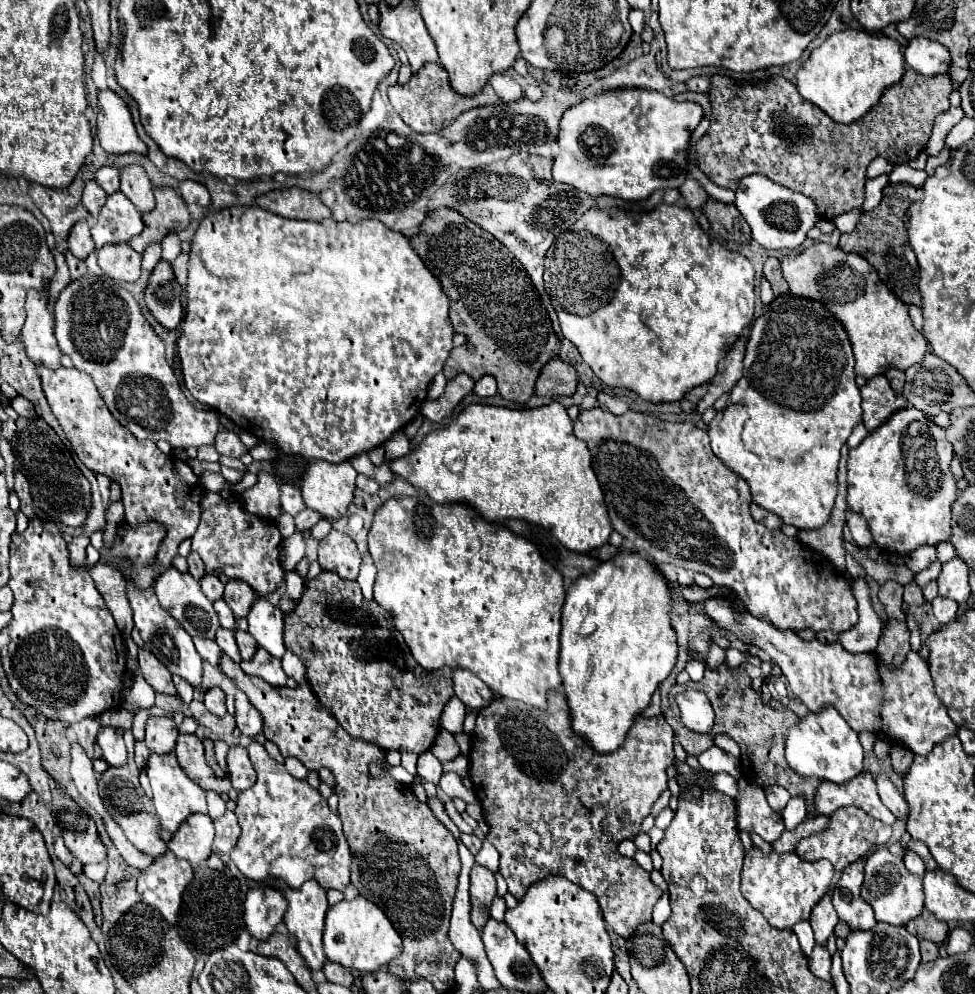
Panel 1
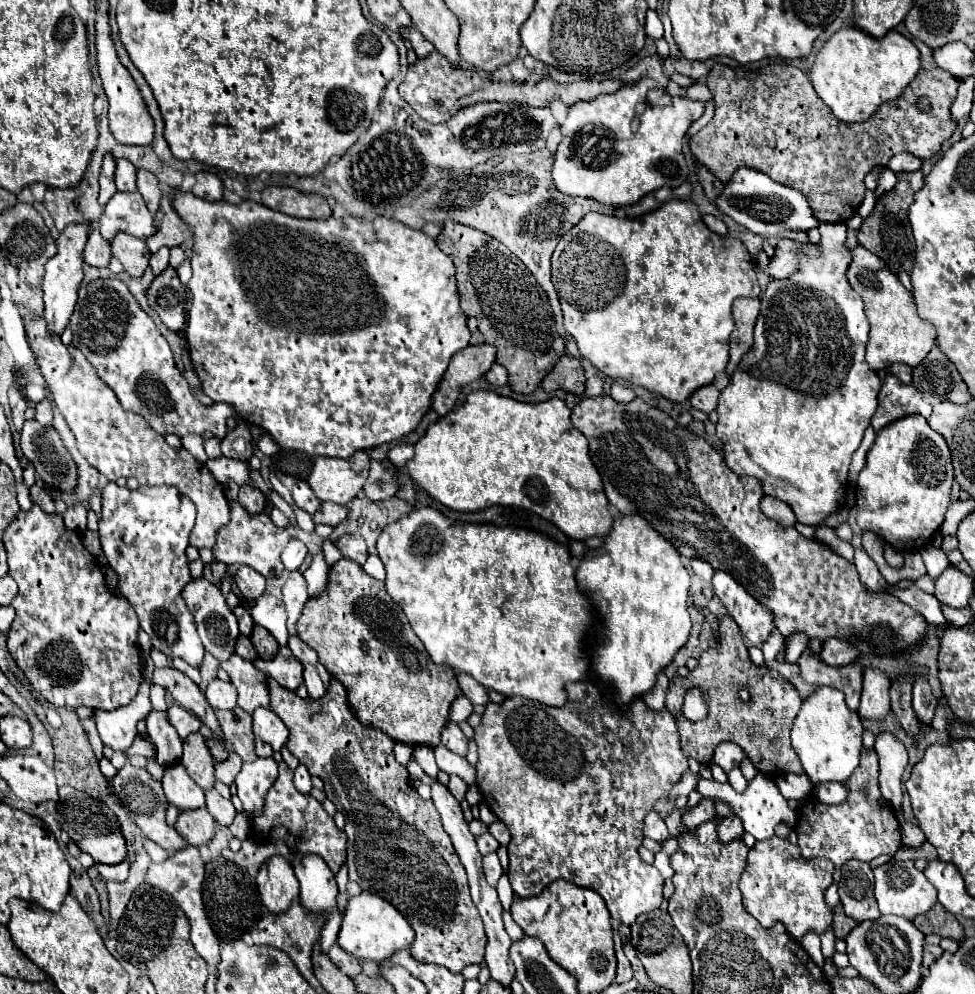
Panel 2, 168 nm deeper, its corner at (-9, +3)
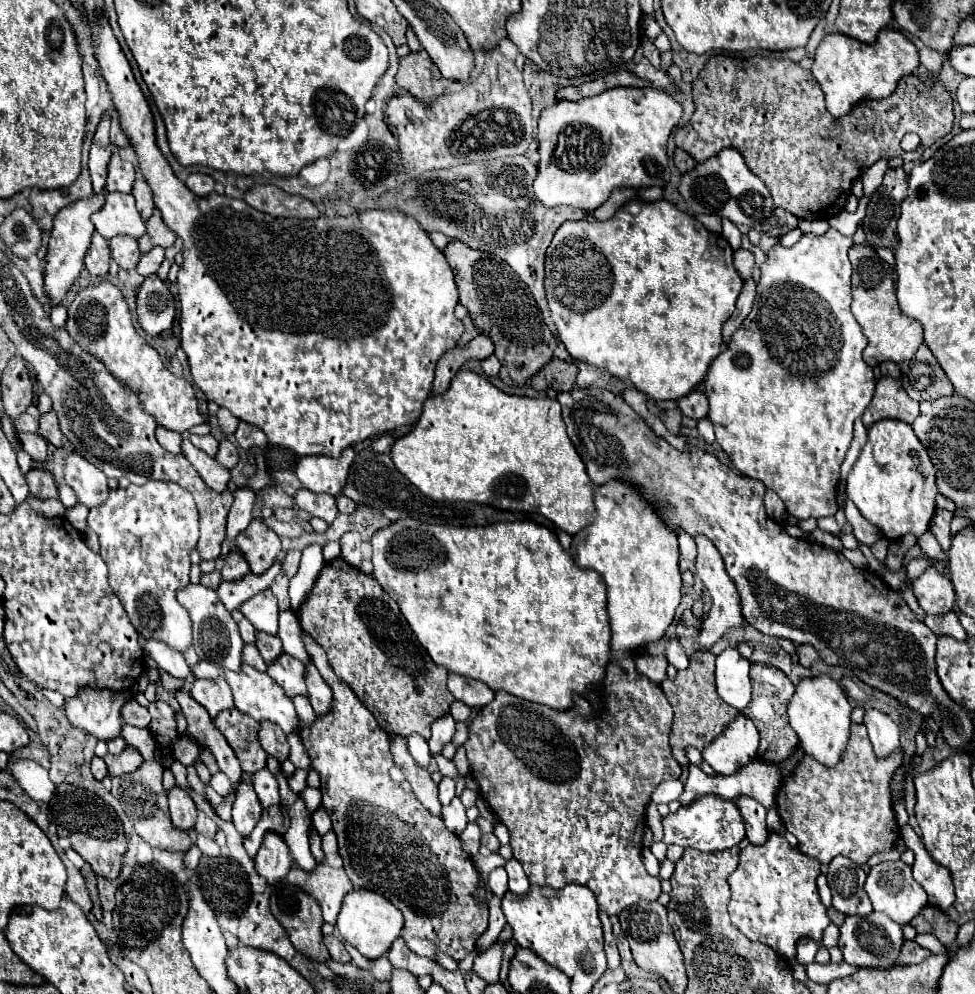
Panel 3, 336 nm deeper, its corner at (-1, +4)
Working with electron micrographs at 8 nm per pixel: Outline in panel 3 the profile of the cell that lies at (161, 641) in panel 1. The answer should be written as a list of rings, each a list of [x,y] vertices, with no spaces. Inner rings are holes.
[[[147,481],[145,485],[129,485],[127,489],[117,487],[109,491],[105,503],[89,511],[87,523],[99,535],[99,555],[109,567],[107,581],[113,593],[121,599],[131,625],[145,639],[161,639],[177,651],[185,651],[191,645],[191,621],[189,613],[175,599],[175,593],[189,585],[191,551],[197,547],[199,537],[199,513],[193,495],[169,481]]]

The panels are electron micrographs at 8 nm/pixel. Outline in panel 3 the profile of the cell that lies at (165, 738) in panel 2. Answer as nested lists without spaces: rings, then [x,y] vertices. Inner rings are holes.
[[[129,699],[125,703],[125,709],[121,709],[121,715],[125,717],[127,725],[135,725],[135,727],[149,727],[149,711],[145,707],[141,707],[135,699]]]

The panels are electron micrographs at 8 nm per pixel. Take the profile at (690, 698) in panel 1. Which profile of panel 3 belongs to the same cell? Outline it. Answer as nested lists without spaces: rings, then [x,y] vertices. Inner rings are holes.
[[[613,657],[611,663],[607,665],[607,675],[605,675],[605,691],[603,699],[607,699],[605,711],[597,717],[593,713],[593,707],[589,705],[587,699],[575,697],[575,703],[567,711],[557,711],[539,703],[531,703],[525,699],[519,699],[515,695],[509,695],[505,691],[497,691],[495,699],[485,705],[469,723],[469,739],[463,745],[467,749],[467,757],[471,763],[471,775],[481,787],[483,797],[487,799],[489,807],[497,815],[497,819],[509,829],[511,833],[511,847],[513,847],[513,857],[523,865],[529,883],[531,885],[549,885],[553,889],[563,889],[569,883],[577,885],[587,885],[599,903],[599,909],[607,915],[619,915],[623,909],[629,905],[645,899],[645,901],[655,901],[661,895],[661,883],[657,877],[651,877],[645,871],[645,865],[641,861],[641,847],[643,847],[643,835],[645,835],[645,807],[651,799],[653,789],[665,781],[665,779],[679,779],[681,777],[681,765],[671,753],[669,745],[669,731],[671,731],[671,721],[673,721],[673,709],[663,693],[663,689],[657,683],[651,683],[645,675],[641,675],[635,667],[633,657]]]

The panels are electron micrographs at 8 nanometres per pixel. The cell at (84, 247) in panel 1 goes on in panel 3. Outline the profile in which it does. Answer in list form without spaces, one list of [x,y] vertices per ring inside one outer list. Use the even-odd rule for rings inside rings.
[[[93,233],[91,247],[85,255],[85,269],[95,277],[103,277],[109,271],[109,261],[111,261],[109,241],[103,239],[99,233]]]

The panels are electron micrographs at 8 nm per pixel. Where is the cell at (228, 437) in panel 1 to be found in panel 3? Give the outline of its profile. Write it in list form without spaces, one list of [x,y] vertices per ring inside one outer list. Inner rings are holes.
[[[223,439],[223,441],[219,443],[219,453],[217,453],[215,459],[217,459],[221,465],[225,465],[227,469],[233,469],[233,467],[237,465],[237,461],[239,461],[235,443],[229,441],[229,439]]]

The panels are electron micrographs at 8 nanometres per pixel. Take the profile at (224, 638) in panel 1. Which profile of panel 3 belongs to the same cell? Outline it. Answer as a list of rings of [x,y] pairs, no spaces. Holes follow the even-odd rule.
[[[245,645],[243,661],[247,665],[251,665],[253,669],[257,669],[257,671],[265,671],[267,669],[267,663],[263,661],[263,657],[261,657],[261,653],[259,653],[259,649],[255,645]]]

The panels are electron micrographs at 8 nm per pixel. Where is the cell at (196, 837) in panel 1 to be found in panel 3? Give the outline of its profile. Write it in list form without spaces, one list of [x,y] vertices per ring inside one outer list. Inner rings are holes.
[[[169,789],[169,811],[171,811],[171,821],[177,829],[189,831],[195,825],[197,819],[197,809],[193,799],[189,797],[189,793],[185,793],[185,789]]]

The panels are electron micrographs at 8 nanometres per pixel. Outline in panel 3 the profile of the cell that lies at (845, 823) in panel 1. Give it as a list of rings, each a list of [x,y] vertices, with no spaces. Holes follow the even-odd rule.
[[[851,723],[851,737],[841,763],[827,769],[827,765],[803,757],[797,773],[781,783],[775,799],[779,817],[785,829],[799,839],[799,849],[805,855],[819,863],[831,863],[837,855],[843,855],[863,865],[871,855],[889,851],[897,843],[899,825],[893,813],[891,779],[901,765],[903,747],[879,759],[873,753],[865,725]]]

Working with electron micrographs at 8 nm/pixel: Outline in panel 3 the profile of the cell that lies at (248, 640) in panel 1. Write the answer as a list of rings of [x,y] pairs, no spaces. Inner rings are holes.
[[[257,633],[257,649],[261,651],[267,665],[271,665],[283,653],[281,639],[277,635],[269,635],[269,633]]]

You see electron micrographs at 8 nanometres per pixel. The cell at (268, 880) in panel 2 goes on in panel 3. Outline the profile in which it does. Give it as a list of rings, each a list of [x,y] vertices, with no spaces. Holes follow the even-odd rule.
[[[269,831],[263,837],[263,843],[257,851],[255,857],[255,869],[261,877],[267,879],[267,883],[277,883],[281,881],[291,867],[291,857],[289,857],[289,847],[285,845],[283,837],[279,837],[277,833]]]

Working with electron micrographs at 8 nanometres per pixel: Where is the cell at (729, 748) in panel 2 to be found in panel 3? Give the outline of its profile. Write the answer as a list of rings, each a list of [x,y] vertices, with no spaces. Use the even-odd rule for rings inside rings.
[[[739,715],[721,737],[713,739],[701,751],[701,755],[719,775],[733,775],[757,759],[757,745],[757,727],[745,715]]]

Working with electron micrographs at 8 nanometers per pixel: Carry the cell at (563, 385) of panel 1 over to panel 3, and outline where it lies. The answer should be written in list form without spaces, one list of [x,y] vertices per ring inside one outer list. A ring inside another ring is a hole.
[[[553,357],[539,373],[531,377],[531,387],[535,391],[545,391],[547,387],[555,389],[557,393],[561,391],[571,391],[575,387],[575,377],[577,377],[577,365],[571,361],[561,361]]]

